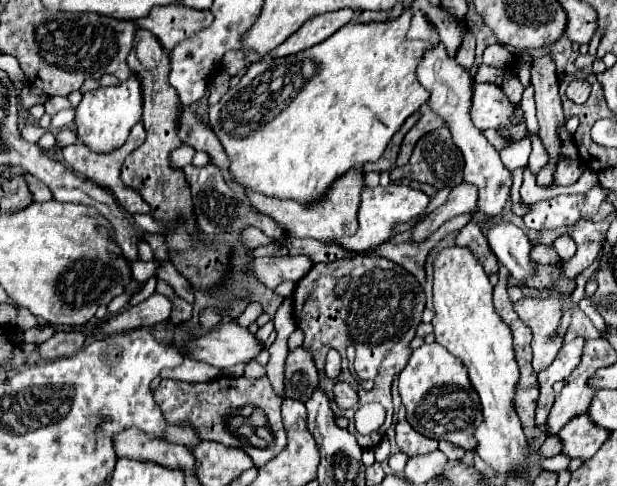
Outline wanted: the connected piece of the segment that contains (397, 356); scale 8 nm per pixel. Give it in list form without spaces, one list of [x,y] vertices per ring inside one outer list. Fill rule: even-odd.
[[[356,257],[356,259],[340,259],[334,263],[316,263],[310,273],[296,283],[294,291],[294,313],[296,323],[300,329],[304,329],[304,347],[312,353],[312,359],[320,373],[320,385],[332,397],[332,387],[336,381],[346,381],[348,371],[342,371],[336,379],[328,379],[324,375],[324,359],[330,349],[336,349],[342,353],[344,369],[346,369],[346,347],[356,347],[356,373],[358,377],[372,377],[374,389],[366,391],[362,387],[356,387],[358,391],[358,405],[366,403],[382,403],[386,407],[386,423],[366,437],[356,433],[354,421],[350,421],[348,431],[358,439],[360,447],[376,447],[384,435],[386,429],[392,423],[392,395],[390,385],[396,373],[400,373],[410,357],[410,341],[416,335],[416,327],[422,323],[422,311],[424,311],[424,289],[408,273],[404,267],[396,265],[394,261],[388,261],[384,257]],[[350,275],[350,289],[346,297],[338,299],[334,297],[334,285],[340,277]]]

